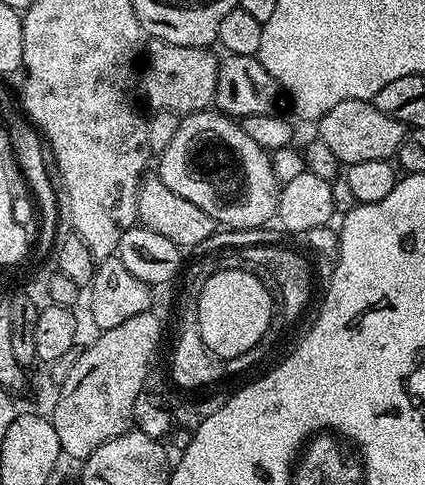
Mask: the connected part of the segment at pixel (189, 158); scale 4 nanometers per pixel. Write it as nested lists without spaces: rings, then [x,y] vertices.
[[[216,110],[190,112],[181,116],[179,130],[175,130],[175,138],[167,146],[167,150],[159,153],[161,165],[155,168],[156,175],[167,186],[167,190],[175,190],[179,198],[187,198],[187,202],[195,202],[203,214],[207,214],[218,225],[229,228],[257,228],[260,224],[272,221],[277,215],[277,198],[279,183],[272,169],[270,153],[259,147],[254,140],[243,134],[240,123]]]

